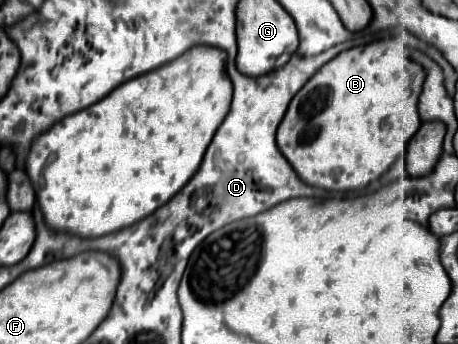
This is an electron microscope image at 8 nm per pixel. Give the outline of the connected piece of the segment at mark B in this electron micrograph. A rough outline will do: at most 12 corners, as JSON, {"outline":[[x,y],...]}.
{"outline":[[351,47],[291,99],[277,147],[305,183],[361,189],[419,129],[425,69]]}

